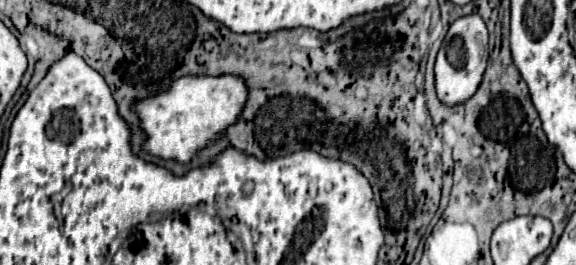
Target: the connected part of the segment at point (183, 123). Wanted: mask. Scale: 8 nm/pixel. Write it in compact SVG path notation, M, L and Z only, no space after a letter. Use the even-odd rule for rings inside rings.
M186 76L172 82L168 92L134 104L142 120L142 128L148 134L144 150L160 158L188 162L200 148L218 138L228 124L236 122L246 98L248 88L244 88L244 80L240 80L240 76Z

